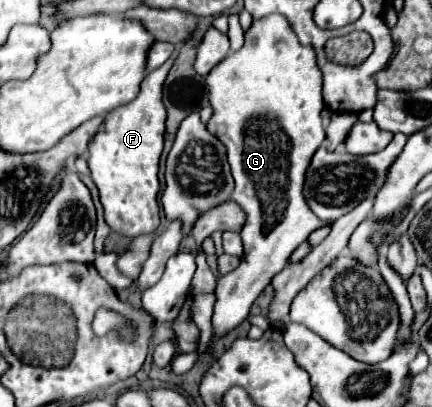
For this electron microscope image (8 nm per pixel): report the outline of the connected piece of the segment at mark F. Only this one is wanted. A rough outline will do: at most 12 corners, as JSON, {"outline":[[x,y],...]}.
{"outline":[[180,46],[88,150],[106,224],[160,224],[162,86]]}

